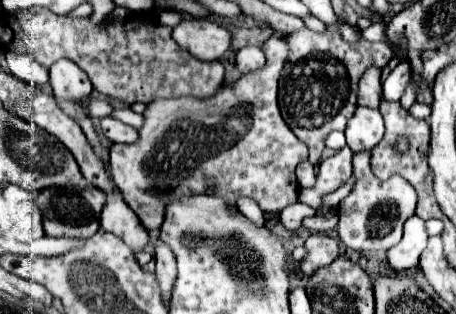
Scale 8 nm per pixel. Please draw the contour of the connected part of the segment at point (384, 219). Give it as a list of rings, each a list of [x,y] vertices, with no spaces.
[[[356,152],[354,154],[354,176],[356,176],[356,186],[354,190],[340,200],[338,212],[340,212],[340,222],[338,222],[338,236],[340,240],[360,252],[386,252],[392,246],[396,246],[402,238],[402,226],[406,218],[414,216],[416,212],[416,190],[406,182],[400,174],[392,174],[388,180],[376,180],[372,168],[370,168],[370,152]]]

